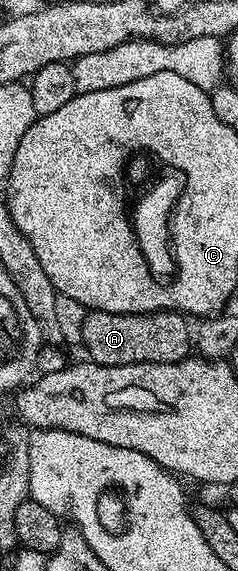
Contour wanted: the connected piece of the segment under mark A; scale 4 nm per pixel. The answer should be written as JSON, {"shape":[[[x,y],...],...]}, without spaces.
{"shape":[[[172,308],[157,314],[119,314],[94,310],[85,316],[82,324],[82,346],[88,349],[87,357],[100,366],[126,364],[170,364],[181,362],[194,350],[194,334],[188,330],[189,319]]]}

